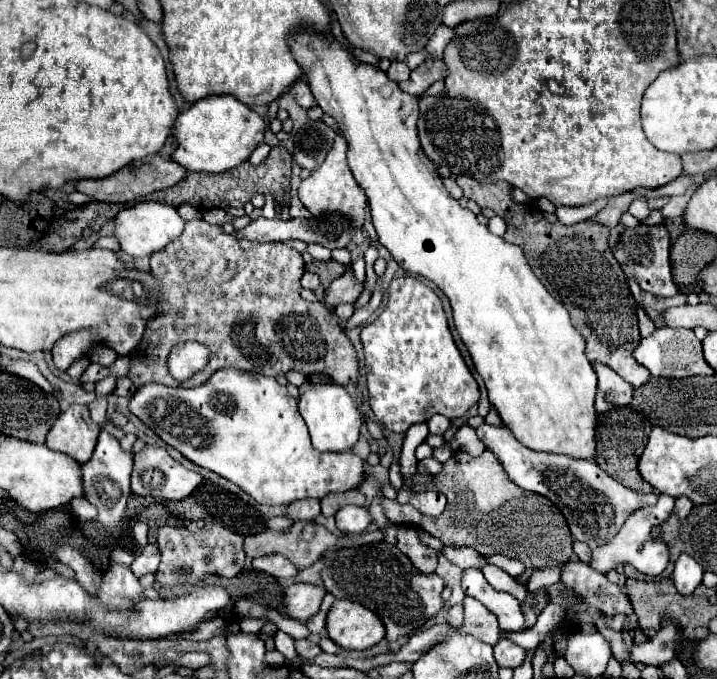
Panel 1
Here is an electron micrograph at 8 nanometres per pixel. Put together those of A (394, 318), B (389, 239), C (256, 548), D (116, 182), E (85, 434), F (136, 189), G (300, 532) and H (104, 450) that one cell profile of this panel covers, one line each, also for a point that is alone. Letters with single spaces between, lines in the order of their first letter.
A
B
C G
D F
E
H

